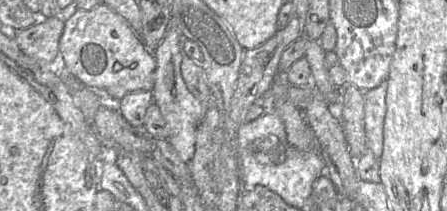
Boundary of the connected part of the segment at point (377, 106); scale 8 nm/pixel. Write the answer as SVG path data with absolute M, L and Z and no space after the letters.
M387 79L364 93L367 150L380 159L383 151L383 129L386 114Z

